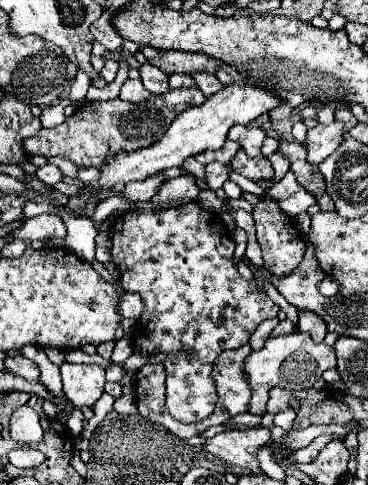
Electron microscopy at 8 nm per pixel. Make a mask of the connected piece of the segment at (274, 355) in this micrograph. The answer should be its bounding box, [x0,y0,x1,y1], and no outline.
[244,332,336,414]

